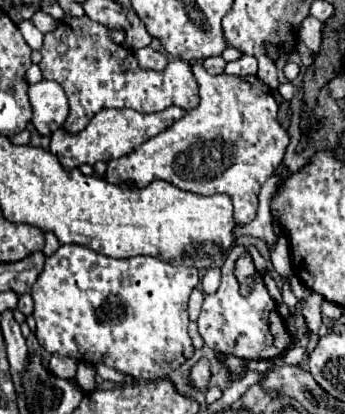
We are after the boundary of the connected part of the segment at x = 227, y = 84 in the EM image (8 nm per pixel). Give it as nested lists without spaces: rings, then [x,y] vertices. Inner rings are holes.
[[[193,64],[191,70],[199,84],[199,106],[139,150],[109,160],[105,180],[147,186],[159,178],[195,194],[227,194],[233,200],[233,220],[249,224],[257,214],[259,190],[281,164],[289,144],[287,132],[277,122],[277,102],[257,76],[211,76],[201,64]]]

